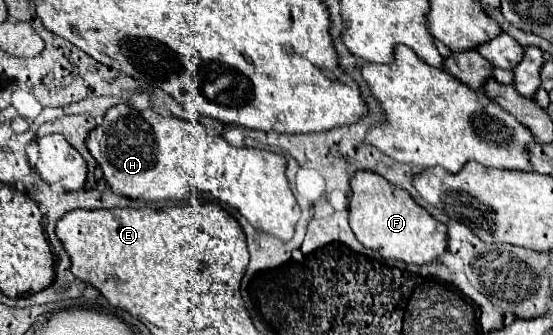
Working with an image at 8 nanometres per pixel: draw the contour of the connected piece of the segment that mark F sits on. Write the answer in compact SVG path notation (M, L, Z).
M359 169L359 173L351 177L349 185L351 185L349 223L351 223L351 229L353 229L355 237L367 249L379 251L383 257L395 257L395 259L401 259L405 263L415 263L415 265L431 263L447 249L447 229L445 229L445 225L439 223L435 217L431 217L421 205L417 205L405 189L391 185L381 175L373 173L373 171L367 171L367 169Z

